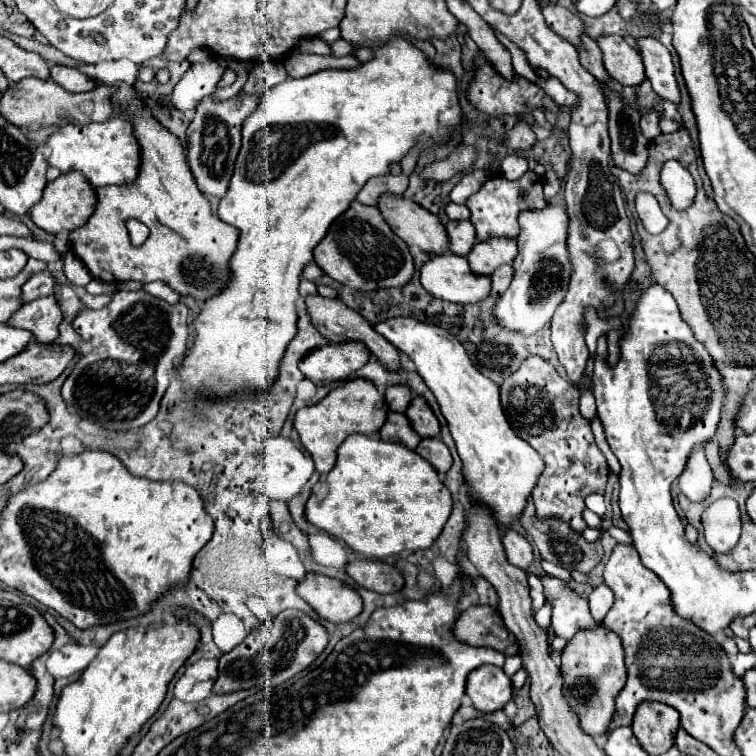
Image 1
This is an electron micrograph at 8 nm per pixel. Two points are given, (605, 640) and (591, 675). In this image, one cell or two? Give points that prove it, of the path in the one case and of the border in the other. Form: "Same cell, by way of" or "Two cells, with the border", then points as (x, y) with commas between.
Same cell, by way of (601, 658)

